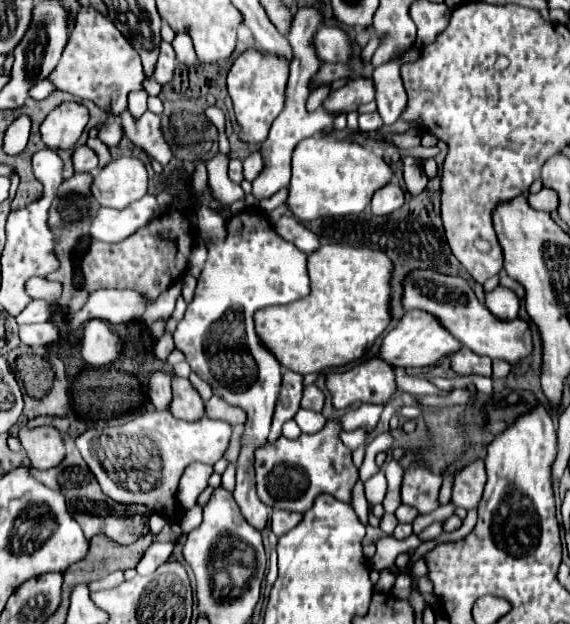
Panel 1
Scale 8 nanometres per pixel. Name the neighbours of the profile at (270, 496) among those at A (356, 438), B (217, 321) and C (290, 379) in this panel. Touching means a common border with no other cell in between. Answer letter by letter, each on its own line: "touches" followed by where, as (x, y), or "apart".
A: touches (342, 441)
B: touches (253, 478)
C: touches (275, 439)

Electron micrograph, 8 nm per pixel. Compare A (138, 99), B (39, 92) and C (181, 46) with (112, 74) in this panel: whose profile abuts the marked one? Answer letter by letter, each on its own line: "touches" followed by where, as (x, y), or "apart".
A: touches (128, 94)
B: touches (52, 83)
C: apart

